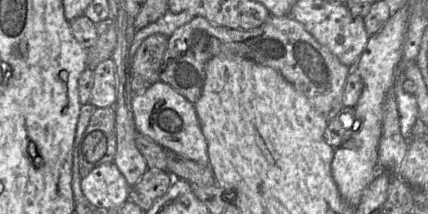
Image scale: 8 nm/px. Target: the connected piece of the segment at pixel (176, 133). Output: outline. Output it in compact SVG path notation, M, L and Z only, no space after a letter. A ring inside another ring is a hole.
M159 81L132 100L135 125L139 133L151 138L166 150L172 150L202 165L209 165L208 146L194 107L170 85Z

